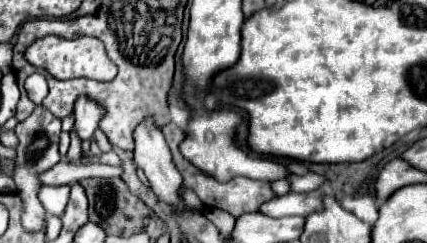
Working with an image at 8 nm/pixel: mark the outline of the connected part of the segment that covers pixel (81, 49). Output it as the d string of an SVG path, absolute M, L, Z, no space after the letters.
M44 36L28 46L26 60L50 72L56 80L70 80L70 78L82 78L82 76L94 78L94 80L112 80L118 72L114 62L106 56L104 44L98 38L90 38L90 36L80 36L74 40L66 40L60 36Z

